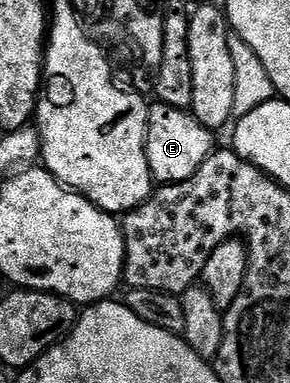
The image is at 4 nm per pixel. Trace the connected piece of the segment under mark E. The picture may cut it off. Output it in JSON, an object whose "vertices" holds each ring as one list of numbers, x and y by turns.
{"vertices":[[158,103,152,104,147,111,147,158,149,159,152,178,165,185,172,185,175,181,189,179,216,148,217,142,211,137,214,137,212,130,203,126,188,110]]}

